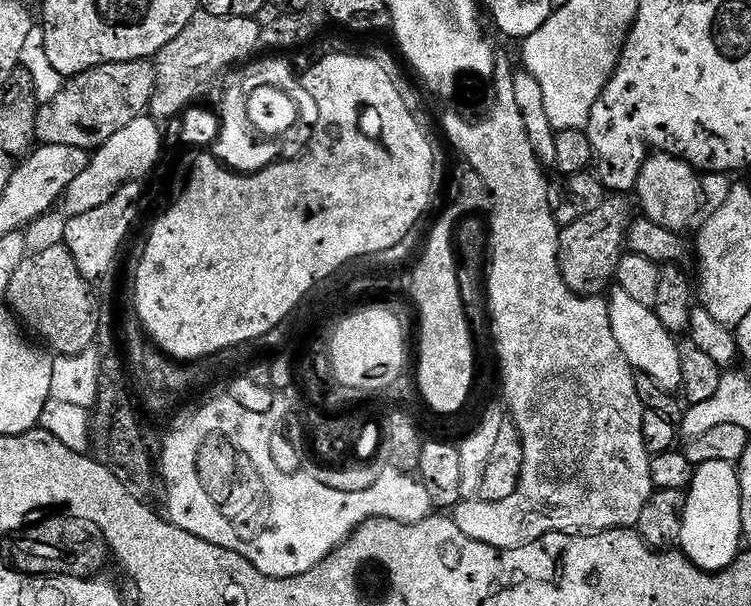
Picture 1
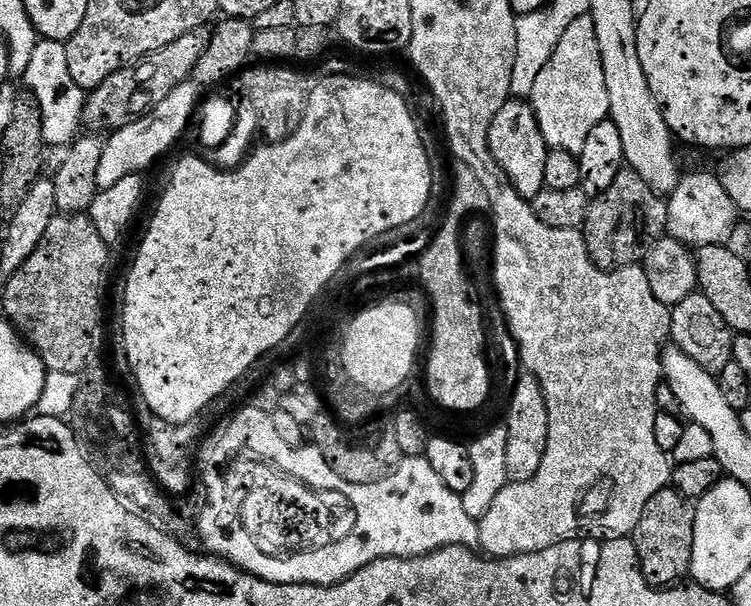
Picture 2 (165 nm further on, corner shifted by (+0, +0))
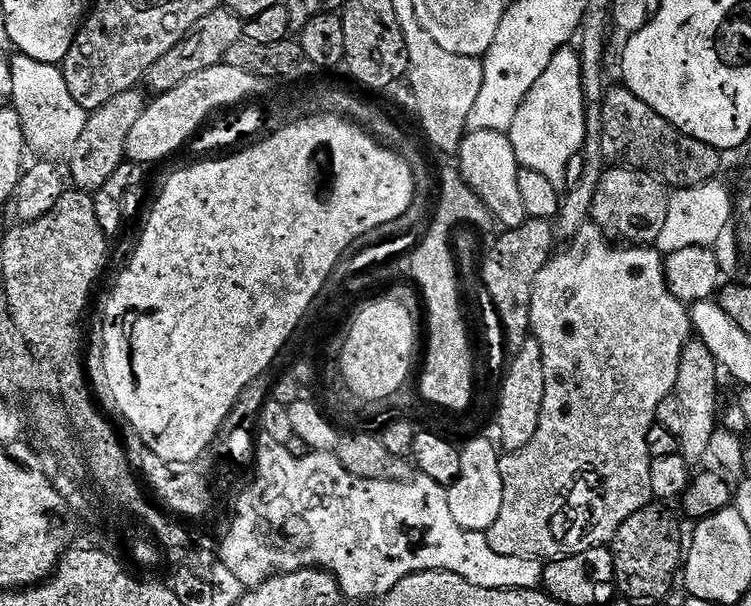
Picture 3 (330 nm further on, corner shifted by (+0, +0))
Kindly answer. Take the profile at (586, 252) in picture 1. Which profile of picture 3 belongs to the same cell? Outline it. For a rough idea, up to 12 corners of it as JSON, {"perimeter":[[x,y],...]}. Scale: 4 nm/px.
{"perimeter":[[649,172],[600,174],[591,219],[609,238],[655,245],[669,189]]}

